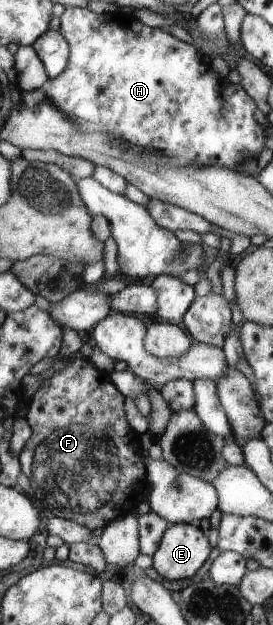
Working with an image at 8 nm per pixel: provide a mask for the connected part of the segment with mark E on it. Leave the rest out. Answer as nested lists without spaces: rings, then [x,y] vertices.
[[[172,524],[152,555],[153,567],[164,579],[190,579],[204,565],[210,551],[212,545],[198,527]]]

